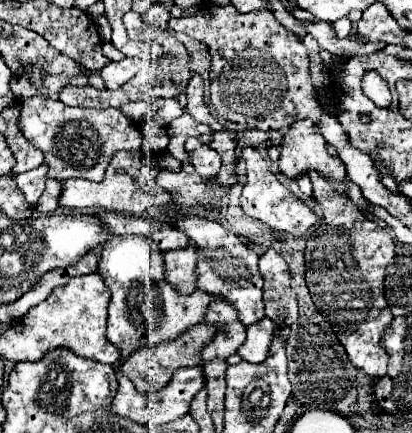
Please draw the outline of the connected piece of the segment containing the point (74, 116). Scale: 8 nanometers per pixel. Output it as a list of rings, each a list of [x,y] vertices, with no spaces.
[[[36,96],[22,100],[20,112],[20,130],[24,138],[44,152],[44,162],[50,166],[48,176],[56,180],[86,178],[100,182],[118,150],[138,152],[144,144],[140,130],[128,124],[128,118],[118,108],[70,108],[60,100]]]

